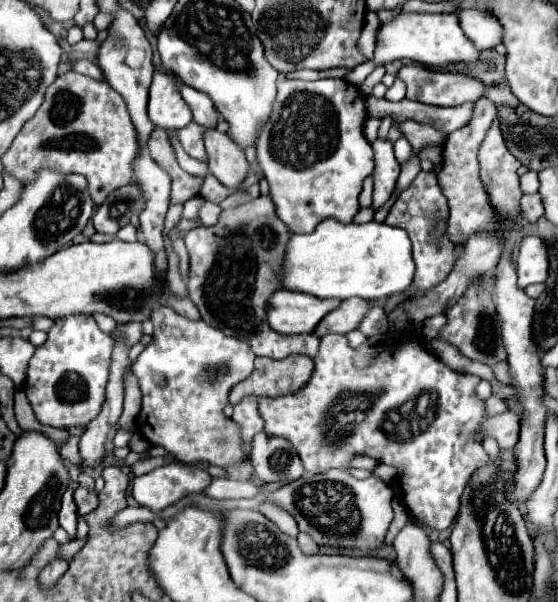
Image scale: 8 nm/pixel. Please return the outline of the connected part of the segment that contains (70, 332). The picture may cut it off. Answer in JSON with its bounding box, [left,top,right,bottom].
[24,313,114,429]

